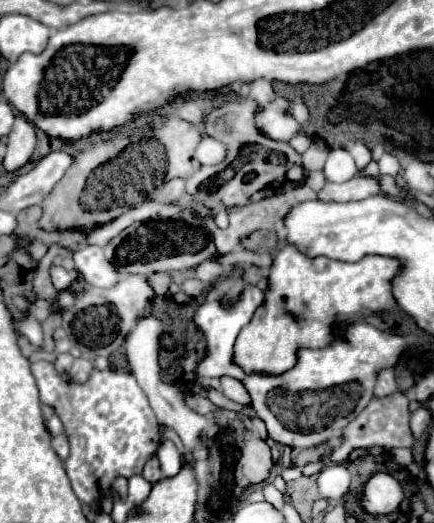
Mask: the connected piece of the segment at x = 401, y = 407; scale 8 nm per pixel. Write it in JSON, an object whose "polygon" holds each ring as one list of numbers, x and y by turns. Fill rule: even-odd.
{"polygon":[[395,391,385,397,373,397,371,403,341,431,341,445,333,449,323,461,309,463,302,468,303,476,317,475,325,463,345,463,349,459,349,453,353,449,367,449,367,447,383,447,385,451,397,449,397,447,411,447,415,443,411,431,409,431,409,397,401,391],[389,407,389,413,387,413],[389,415,389,417,387,417]]}

